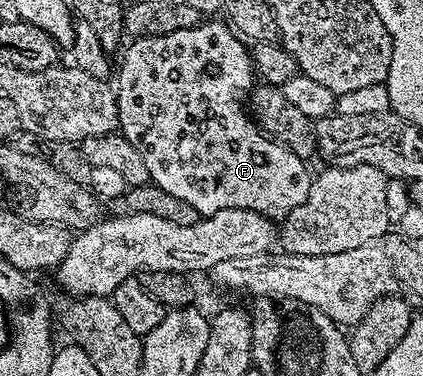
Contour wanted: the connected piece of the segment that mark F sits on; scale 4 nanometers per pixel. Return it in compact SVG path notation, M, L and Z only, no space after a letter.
M217 19L208 20L211 21L208 25L200 23L194 25L192 29L173 31L169 35L161 35L160 37L136 37L130 42L131 46L128 47L127 54L123 57L123 66L120 69L118 66L117 69L117 77L119 73L117 96L119 98L121 136L129 139L129 143L133 143L141 151L141 155L145 159L145 167L149 167L151 181L159 188L169 191L169 195L189 203L189 207L196 209L200 215L210 215L226 209L248 209L249 211L257 211L262 217L282 219L293 211L293 207L301 207L301 203L305 203L311 190L313 173L307 170L309 165L306 160L299 158L286 146L262 132L249 116L248 110L247 113L243 110L243 105L239 102L239 92L246 87L247 80L253 77L251 54L248 46L246 44L243 46L244 42L226 24L223 26L221 22L213 20Z

